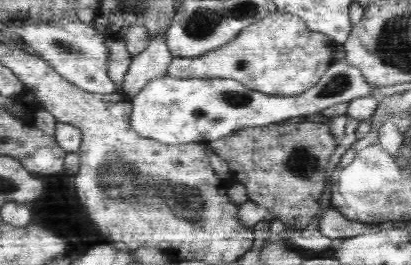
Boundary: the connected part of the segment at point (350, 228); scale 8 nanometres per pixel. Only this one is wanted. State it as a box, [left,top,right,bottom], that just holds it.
[319,207,372,239]

